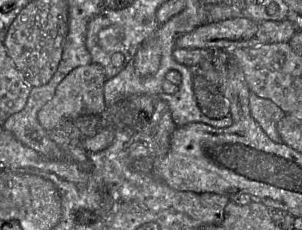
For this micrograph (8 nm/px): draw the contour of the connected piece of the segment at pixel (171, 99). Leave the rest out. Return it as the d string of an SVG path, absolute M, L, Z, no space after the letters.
M171 44L169 66L167 69L178 71L181 74L182 81L179 85L179 90L175 94L161 92L159 97L168 104L175 125L181 127L189 123L198 122L215 128L227 128L231 126L233 119L230 115L222 119L212 119L203 114L193 90L195 70L176 62L173 57L174 49Z

